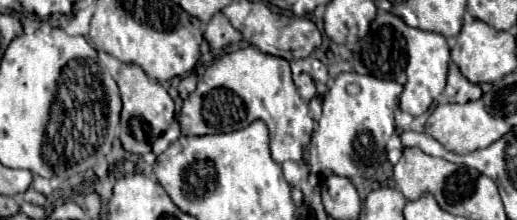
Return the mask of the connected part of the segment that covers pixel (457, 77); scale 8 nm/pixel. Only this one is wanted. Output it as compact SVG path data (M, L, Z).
M455 64L449 66L449 78L447 78L447 88L443 92L443 96L447 98L447 102L469 102L469 100L479 100L483 94L483 90L479 88L479 84L469 82Z

